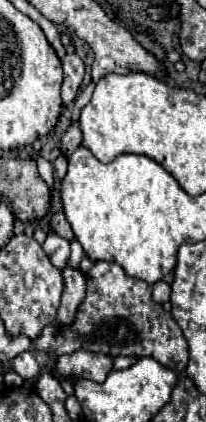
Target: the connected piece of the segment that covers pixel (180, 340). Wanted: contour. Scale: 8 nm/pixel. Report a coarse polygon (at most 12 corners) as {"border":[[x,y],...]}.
{"border":[[94,263],[72,325],[34,339],[78,349],[188,363],[182,329],[146,281]]}

